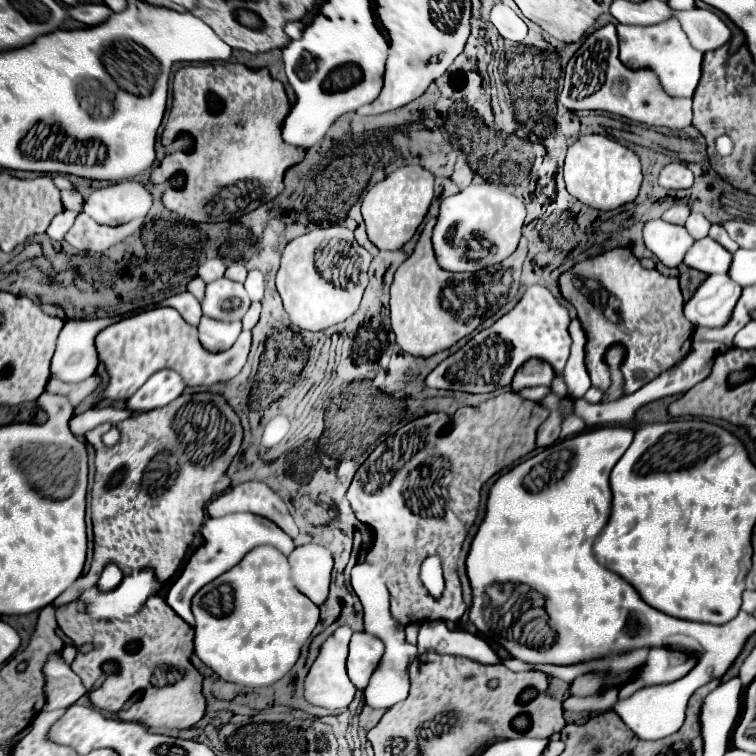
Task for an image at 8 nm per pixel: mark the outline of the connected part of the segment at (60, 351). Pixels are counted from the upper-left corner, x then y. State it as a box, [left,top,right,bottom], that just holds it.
[50,318,114,384]

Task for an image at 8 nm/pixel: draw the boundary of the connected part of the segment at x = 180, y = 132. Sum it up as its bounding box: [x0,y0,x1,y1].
[152,64,304,222]

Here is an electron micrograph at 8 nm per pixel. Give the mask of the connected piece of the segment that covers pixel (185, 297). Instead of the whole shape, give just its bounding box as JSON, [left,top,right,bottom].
[164,292,202,326]

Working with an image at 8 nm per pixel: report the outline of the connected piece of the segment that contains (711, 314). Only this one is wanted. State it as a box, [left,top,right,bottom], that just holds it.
[684,274,742,328]

